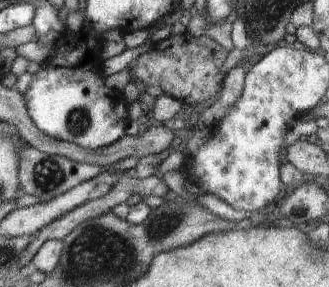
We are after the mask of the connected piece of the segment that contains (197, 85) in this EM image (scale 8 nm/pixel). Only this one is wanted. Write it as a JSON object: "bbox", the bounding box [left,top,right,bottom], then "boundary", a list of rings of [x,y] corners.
{"bbox":[128,35,229,105],"boundary":[[[170,35],[137,56],[128,68],[132,80],[139,79],[147,87],[159,86],[165,95],[173,96],[184,105],[206,105],[206,101],[221,91],[224,74],[220,70],[229,52],[207,36]]]}

